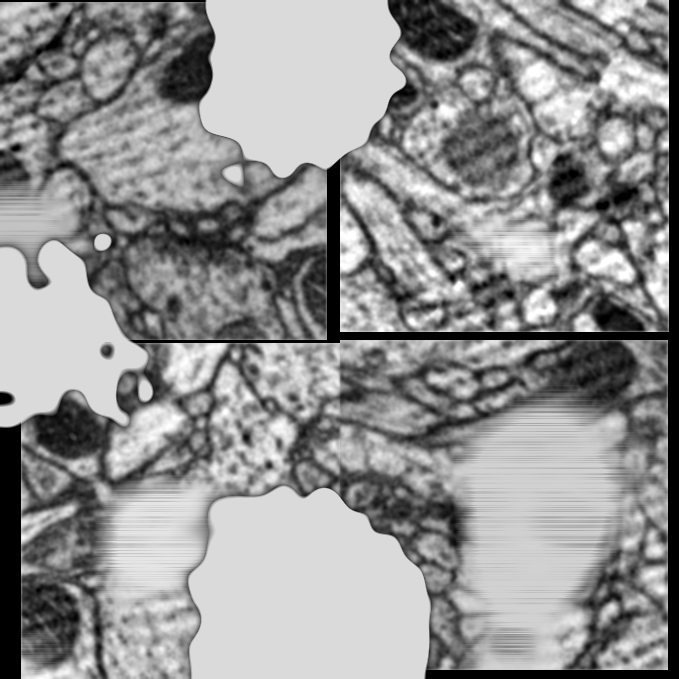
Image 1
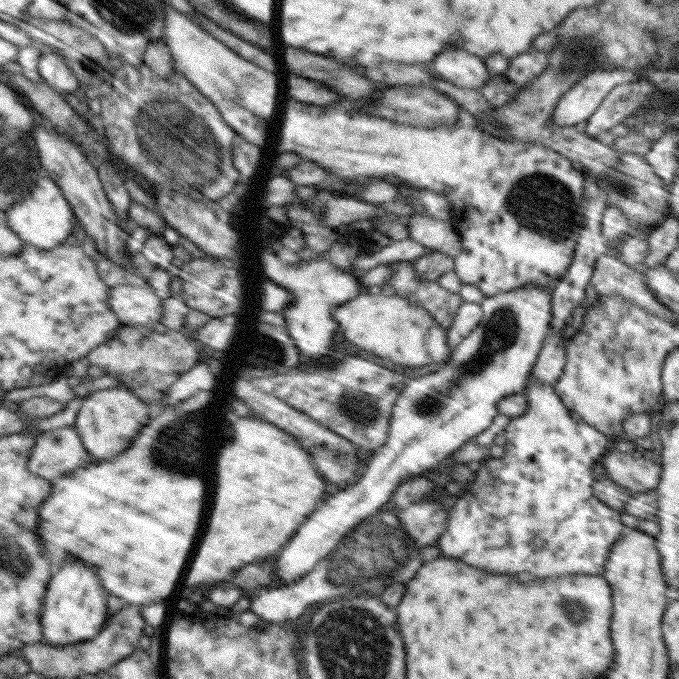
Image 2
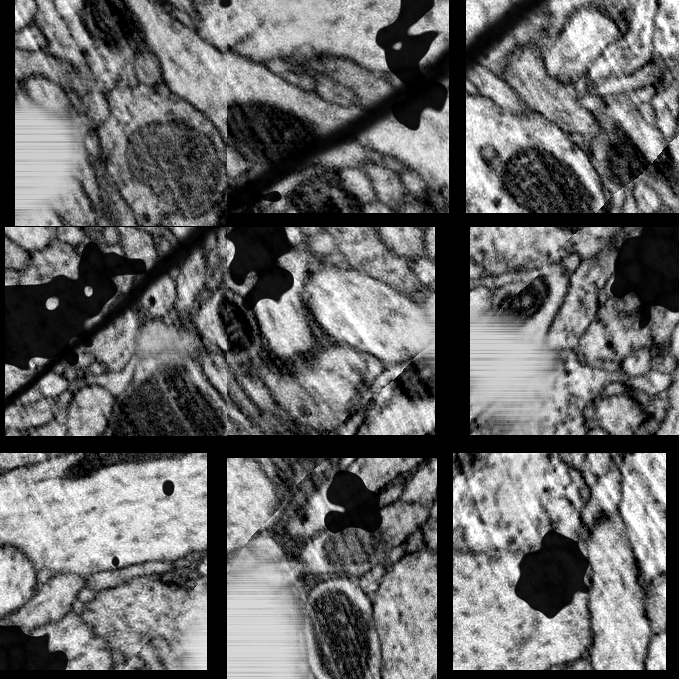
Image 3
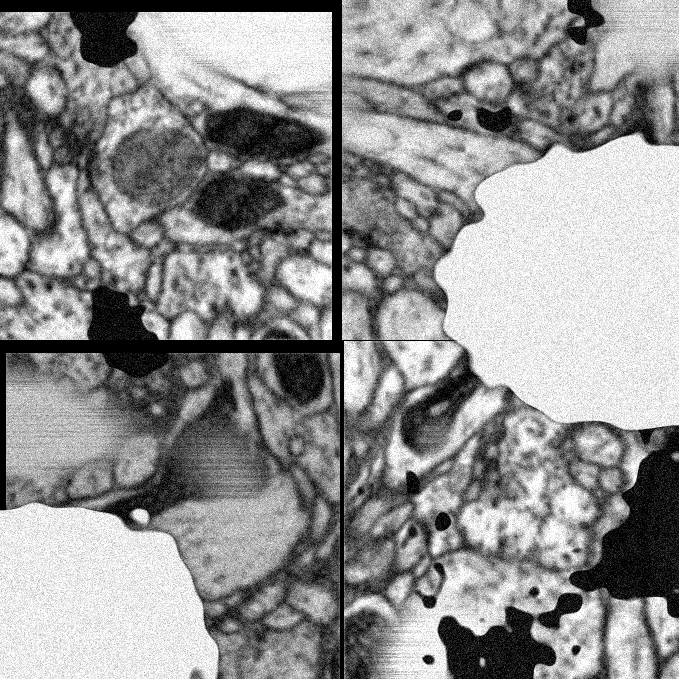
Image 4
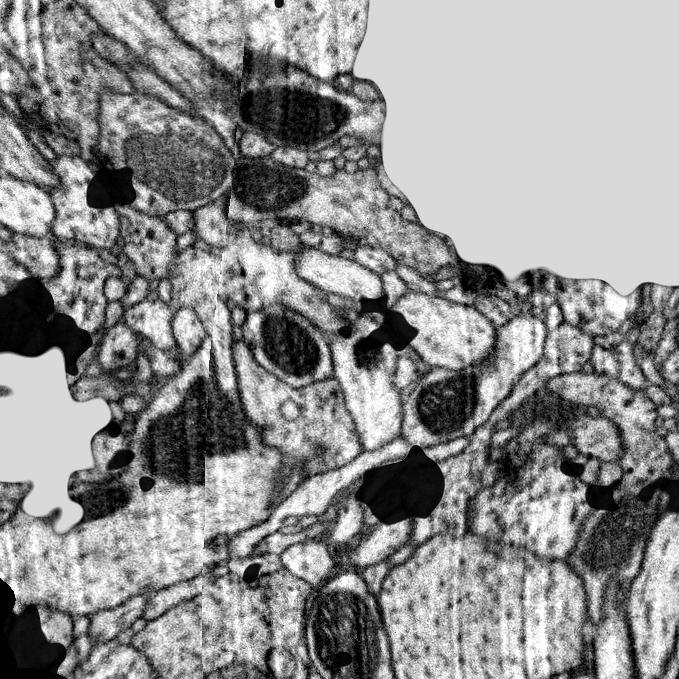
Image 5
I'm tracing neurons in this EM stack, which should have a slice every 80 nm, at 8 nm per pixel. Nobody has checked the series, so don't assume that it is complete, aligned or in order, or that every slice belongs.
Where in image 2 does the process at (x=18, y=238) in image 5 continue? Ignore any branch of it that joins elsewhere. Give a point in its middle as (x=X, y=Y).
(x=2, y=241)

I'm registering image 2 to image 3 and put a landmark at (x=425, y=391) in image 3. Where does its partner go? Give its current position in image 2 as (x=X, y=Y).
(x=428, y=421)

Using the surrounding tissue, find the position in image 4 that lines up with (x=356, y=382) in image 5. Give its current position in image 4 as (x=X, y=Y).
(x=350, y=404)

